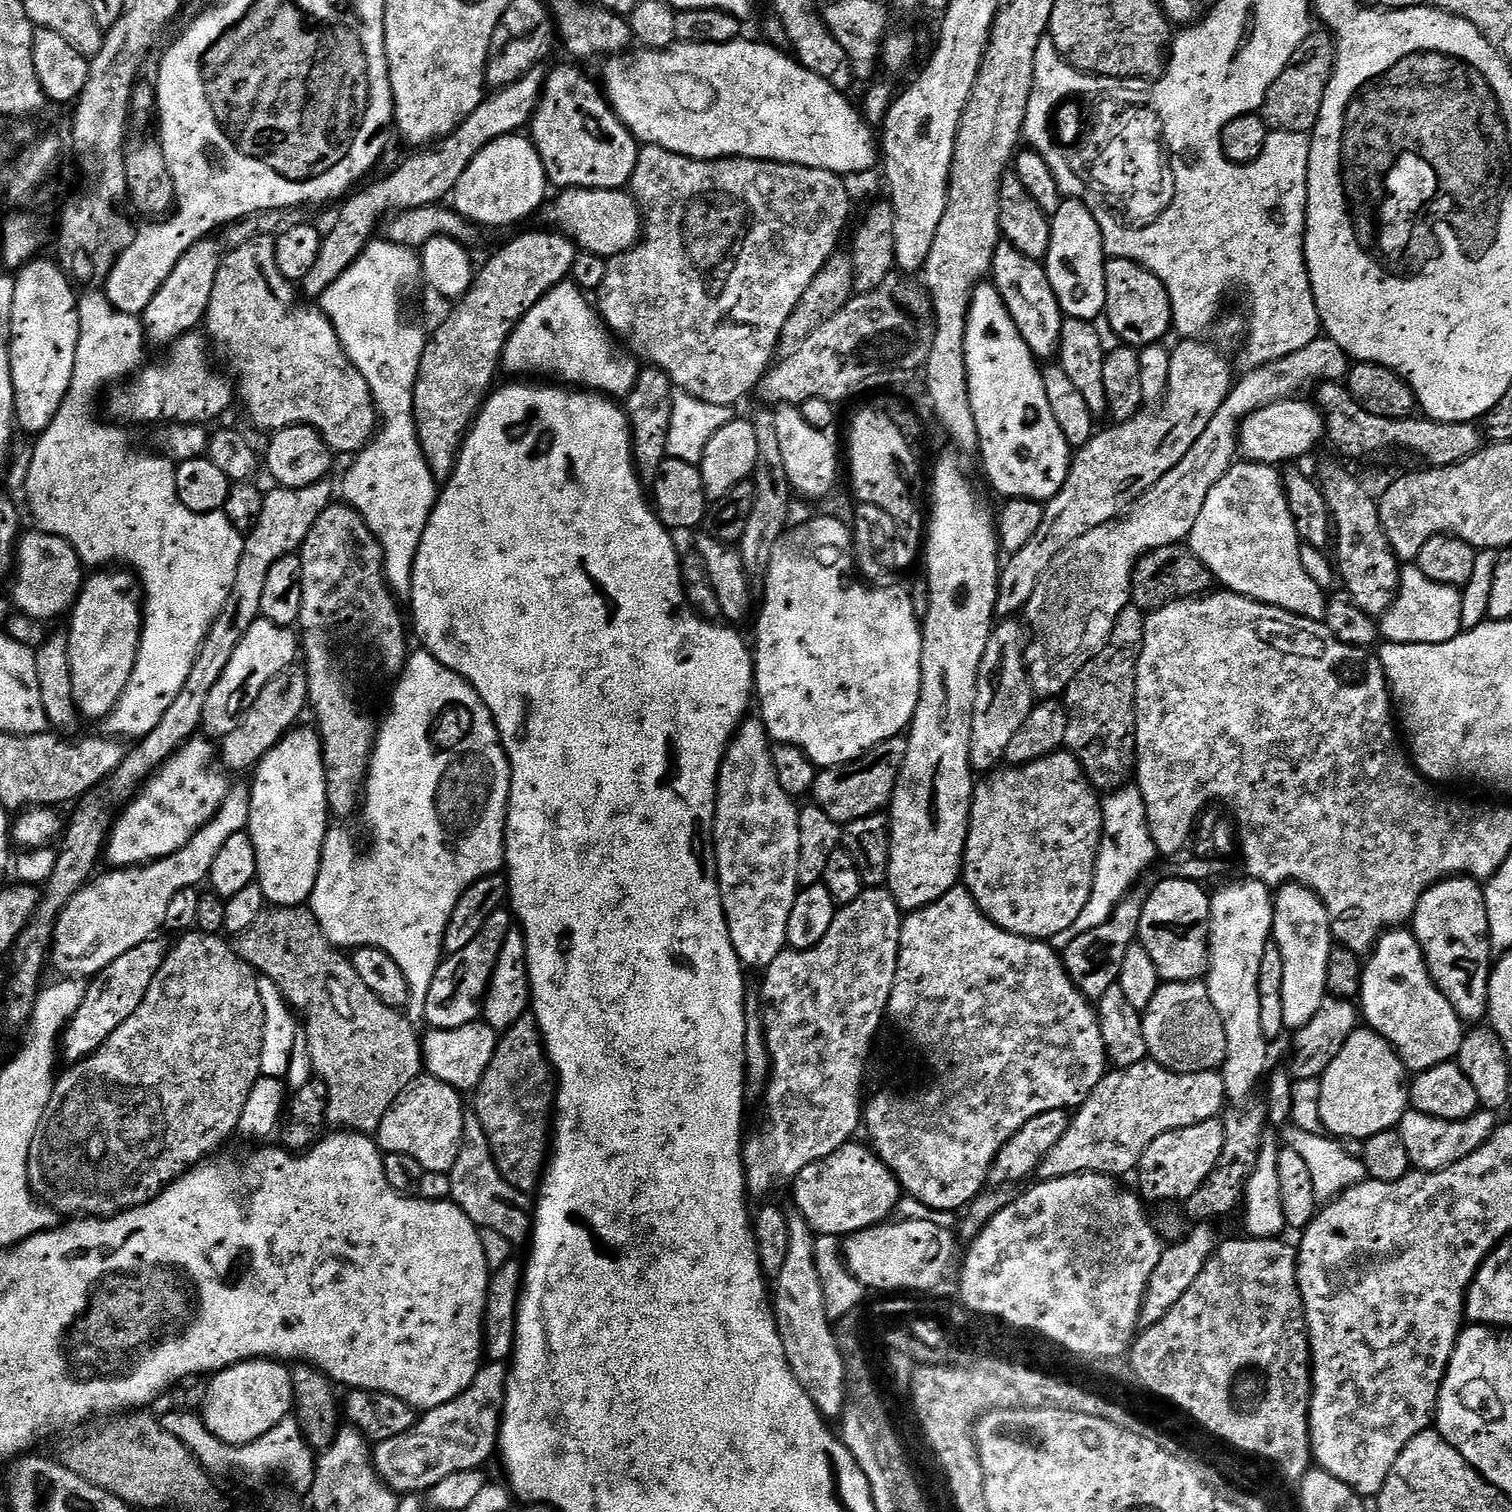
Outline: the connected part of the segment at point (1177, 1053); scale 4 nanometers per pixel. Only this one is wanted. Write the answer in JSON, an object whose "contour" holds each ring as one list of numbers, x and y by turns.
{"contour":[[1204,982,1161,983,1142,1019,1148,1056,1167,1068,1196,1070,1201,1066,1219,1065,1225,1059,1226,1035,1222,1018,1208,996]]}

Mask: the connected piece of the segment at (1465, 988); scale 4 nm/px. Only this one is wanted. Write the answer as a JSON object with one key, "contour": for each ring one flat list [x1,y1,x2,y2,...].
{"contour":[[1456,874,1433,883,1419,893,1416,910,1410,921,1410,928,1416,931,1413,932,1414,939,1424,951,1424,961,1428,964,1432,981,1464,1022,1483,1021,1488,1014,1490,944,1489,941,1481,939,1487,912,1481,912,1480,895,1476,893,1479,886,1480,884,1467,874]]}

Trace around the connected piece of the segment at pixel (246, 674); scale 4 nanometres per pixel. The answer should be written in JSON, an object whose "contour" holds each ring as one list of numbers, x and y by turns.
{"contour":[[259,618,250,626,238,642,230,662,226,664,206,700,202,728,209,737,223,738,235,730,248,705,258,699,276,676,280,676,297,663,298,636,292,631,291,627,281,626,263,618]]}

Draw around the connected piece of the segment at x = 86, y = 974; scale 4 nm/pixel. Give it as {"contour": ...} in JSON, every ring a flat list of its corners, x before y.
{"contour":[[233,787,228,796,222,802,220,809,216,811,215,818,205,824,194,839,182,850,178,850,173,856,166,856,163,860,157,860,151,864,137,866,135,868,109,869,108,872,95,875,88,880,84,886,70,898,70,902,61,910,59,918,54,926,54,940,51,945,50,964,61,977,89,979,97,975,101,970,106,969,116,958,136,948,157,935,161,931,166,910,178,894,178,890,196,888,199,880,209,875,212,870,212,863,218,854,218,850,226,844,226,838,245,831,248,827,248,819,252,811,250,802,252,797,249,789]]}

